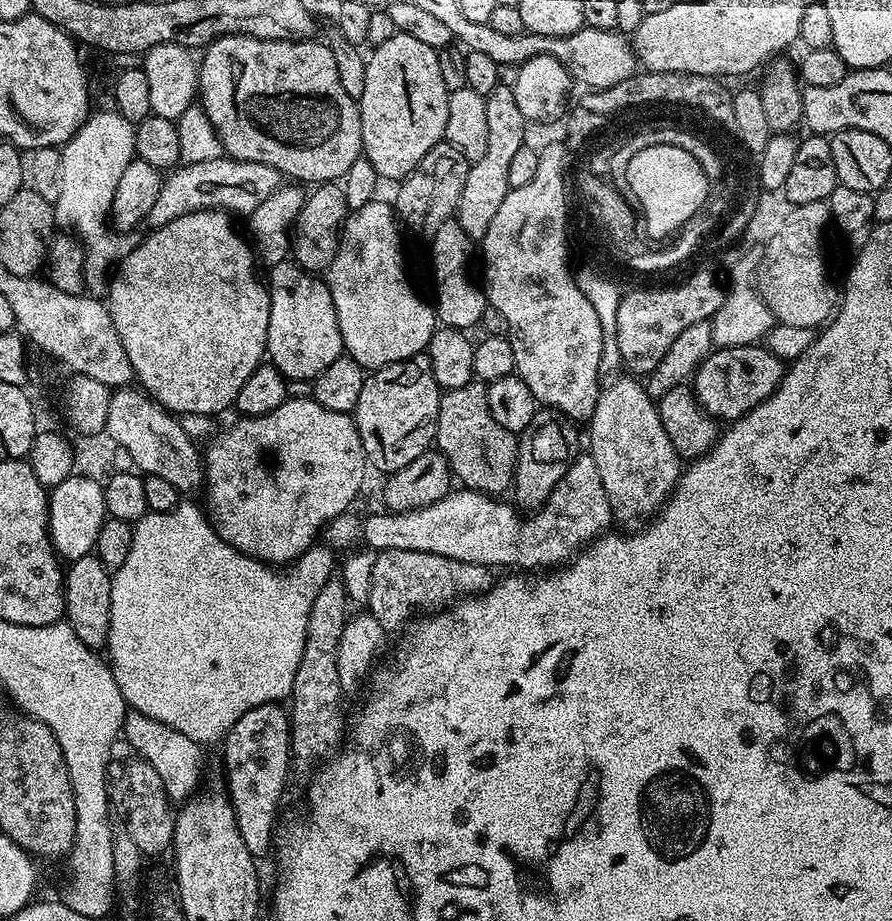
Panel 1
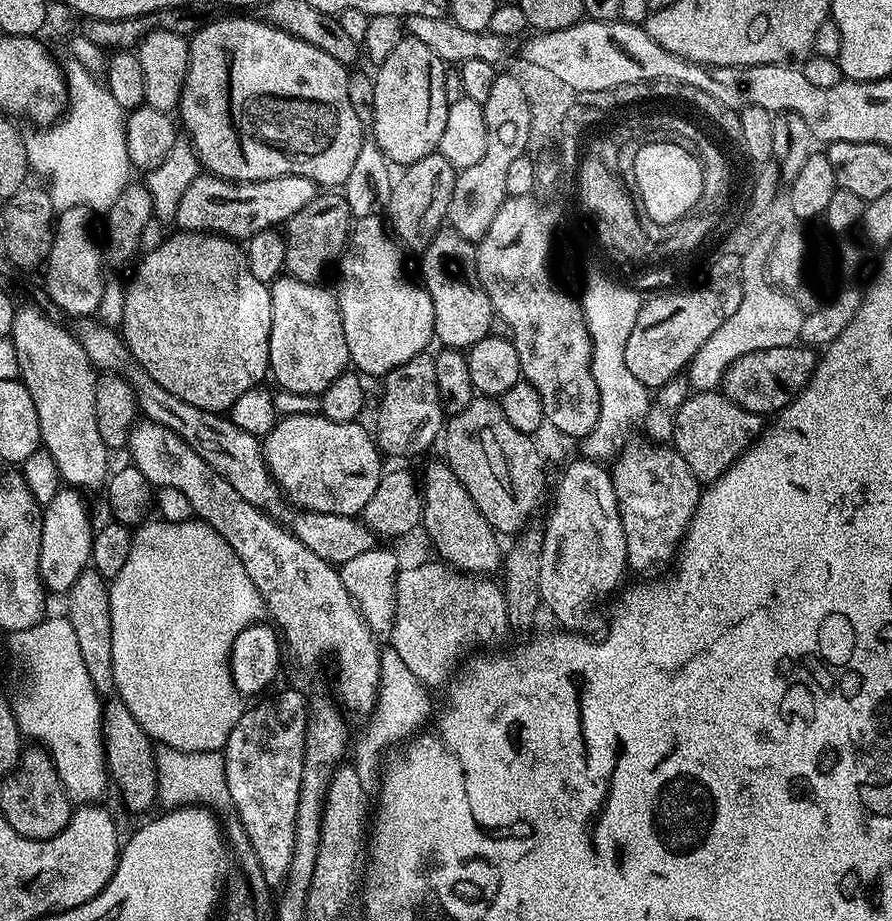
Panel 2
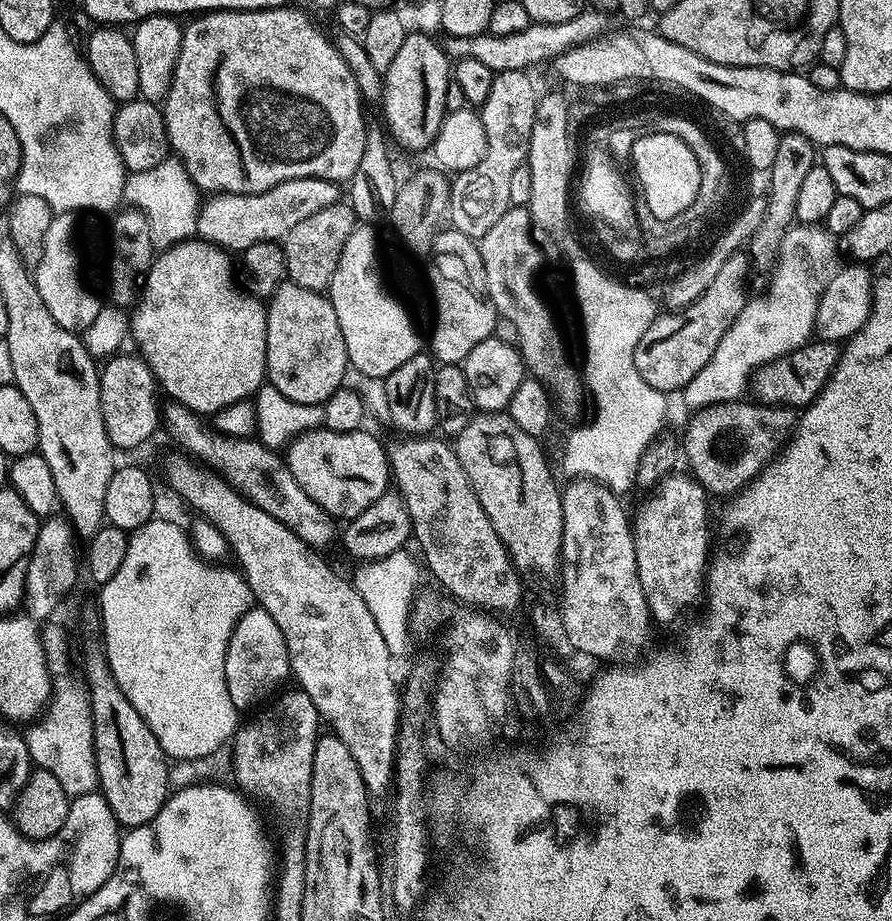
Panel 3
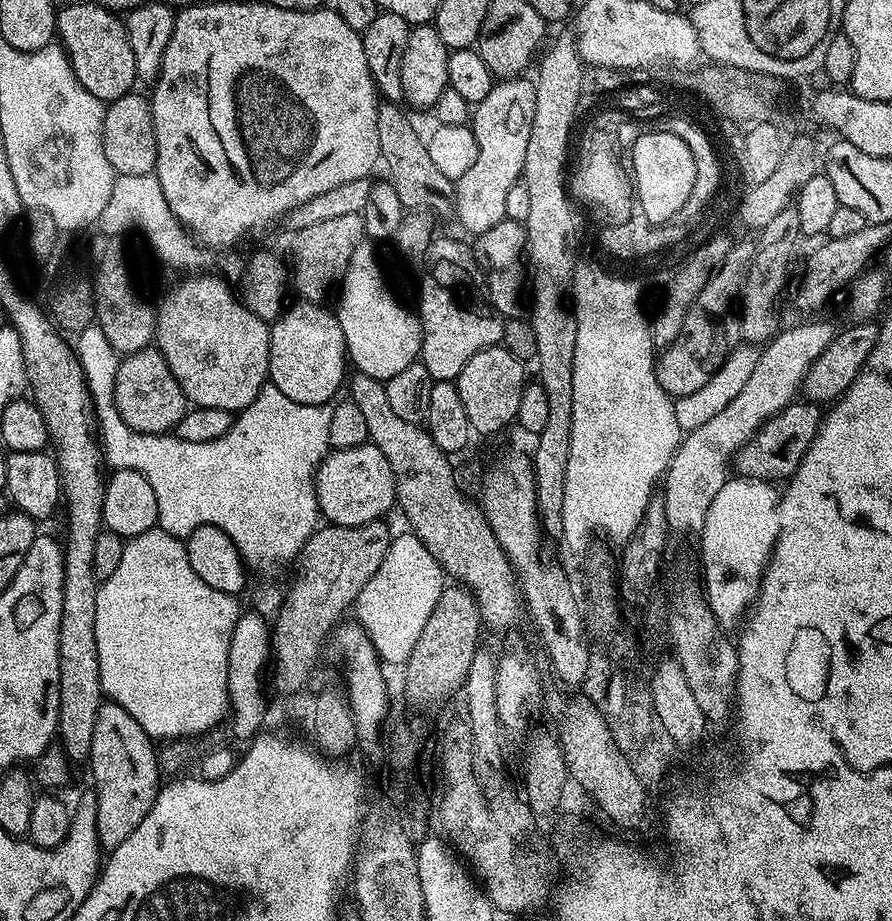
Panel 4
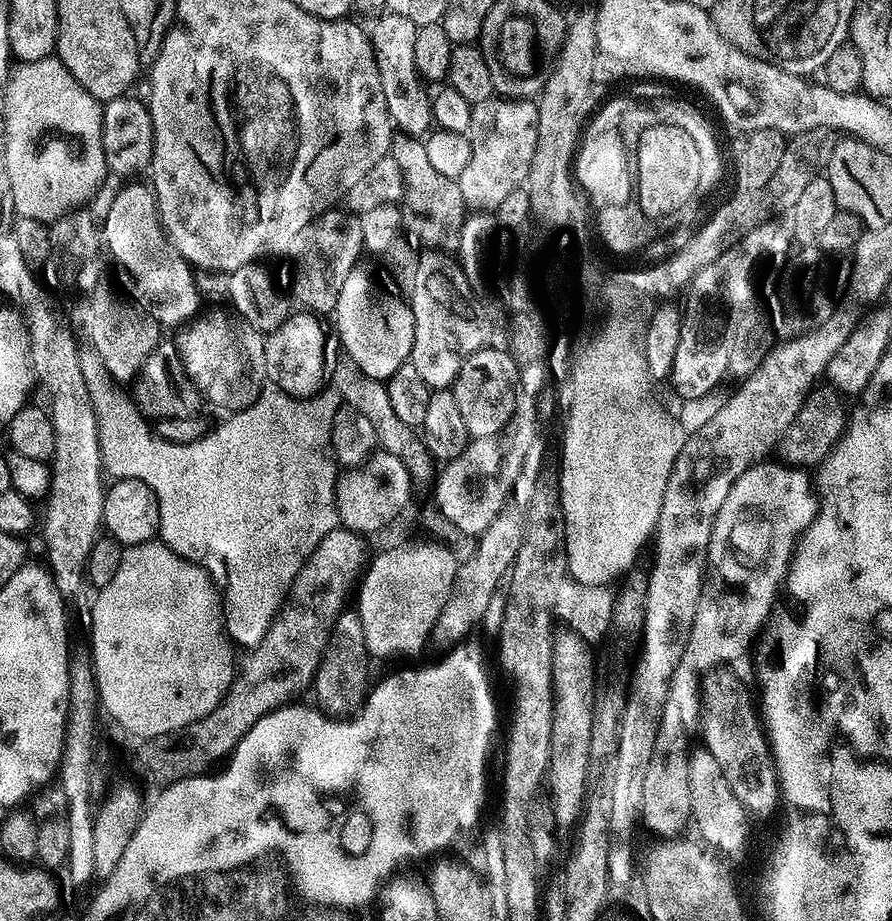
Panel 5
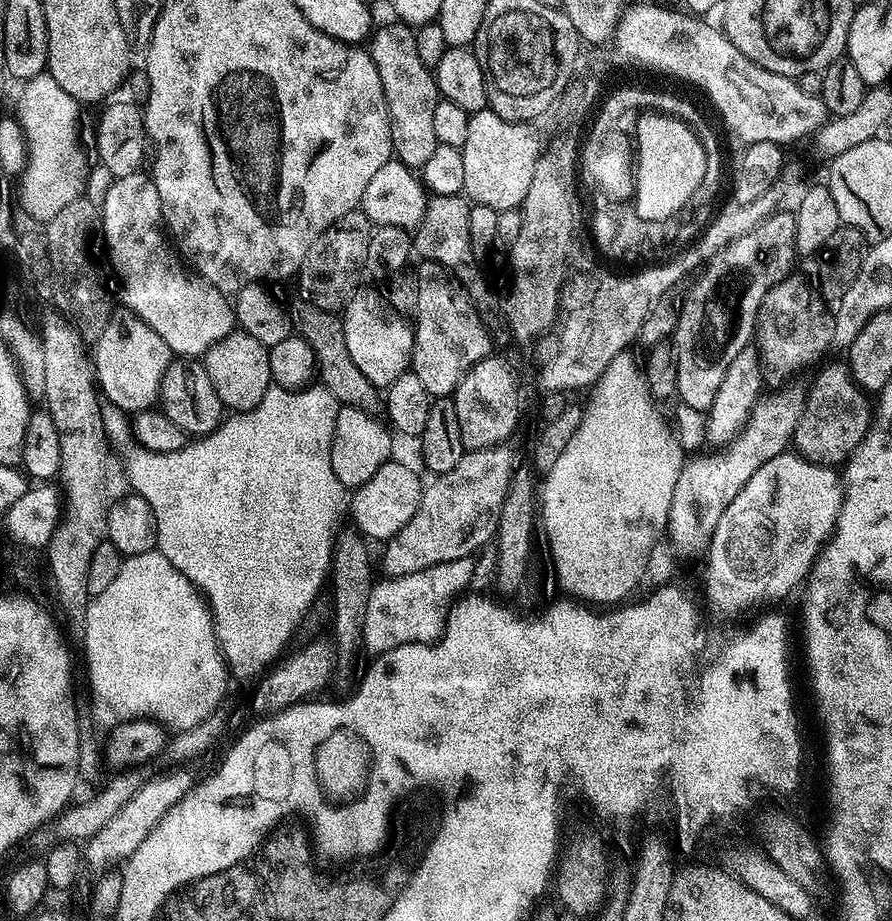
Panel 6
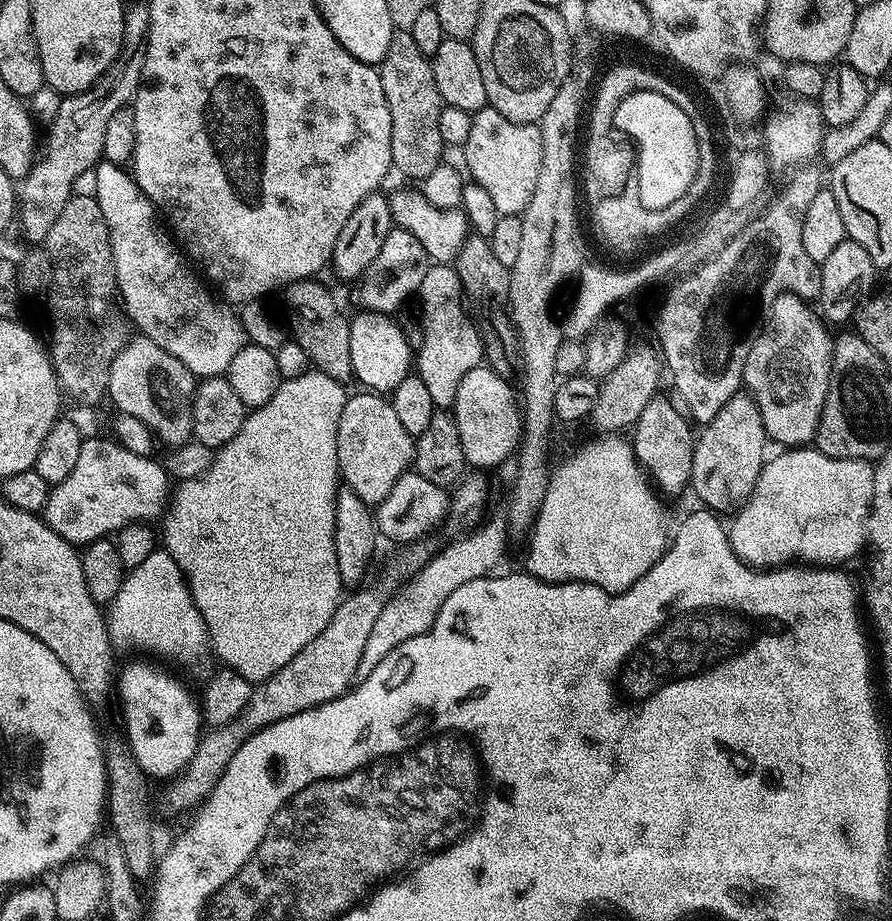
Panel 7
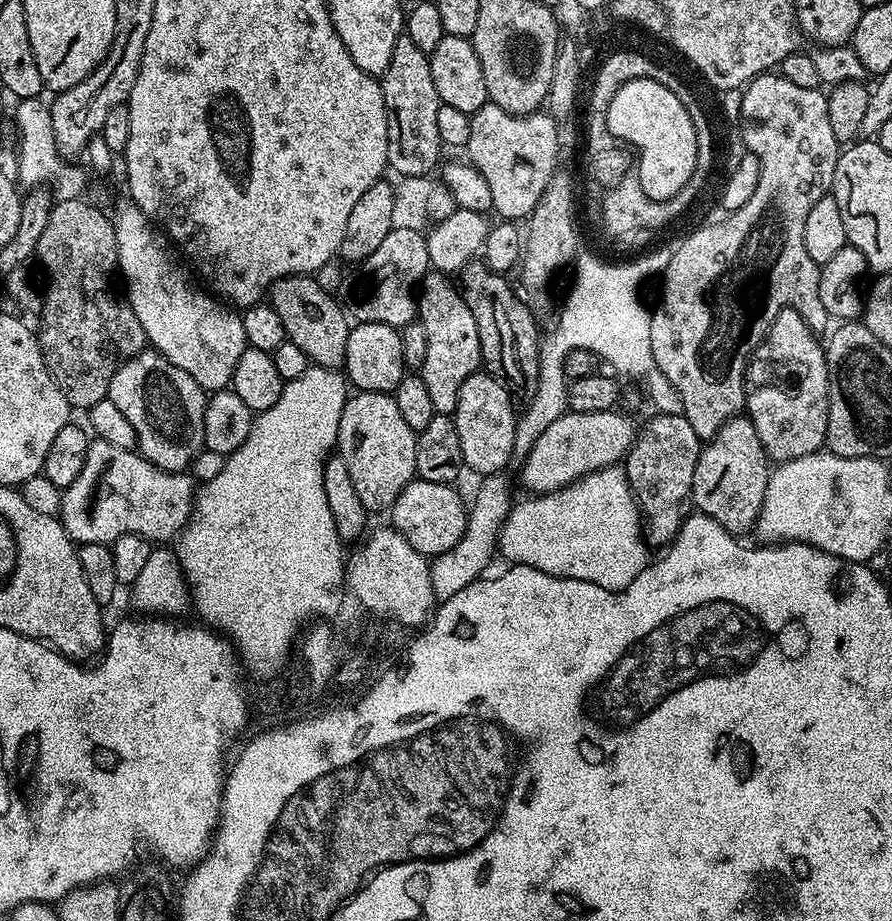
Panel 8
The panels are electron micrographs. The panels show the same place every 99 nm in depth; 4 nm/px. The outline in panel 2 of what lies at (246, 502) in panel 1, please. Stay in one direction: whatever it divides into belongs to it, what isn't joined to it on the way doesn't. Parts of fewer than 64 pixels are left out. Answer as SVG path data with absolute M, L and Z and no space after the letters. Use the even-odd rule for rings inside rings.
M307 412L277 419L275 426L263 436L262 447L266 466L280 485L280 491L295 507L305 512L342 514L353 518L363 513L366 502L370 502L370 498L374 498L374 490L378 490L382 475L382 453L373 433L369 429L367 432L362 425L360 422L330 422L330 418L323 414Z

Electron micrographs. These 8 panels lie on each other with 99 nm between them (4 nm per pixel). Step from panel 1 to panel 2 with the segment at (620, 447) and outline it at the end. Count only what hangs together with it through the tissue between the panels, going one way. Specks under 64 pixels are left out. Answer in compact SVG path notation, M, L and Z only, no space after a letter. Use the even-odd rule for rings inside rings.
M644 438L634 440L625 443L610 468L622 530L626 534L628 567L633 573L648 572L675 557L702 491L701 481L675 448Z

